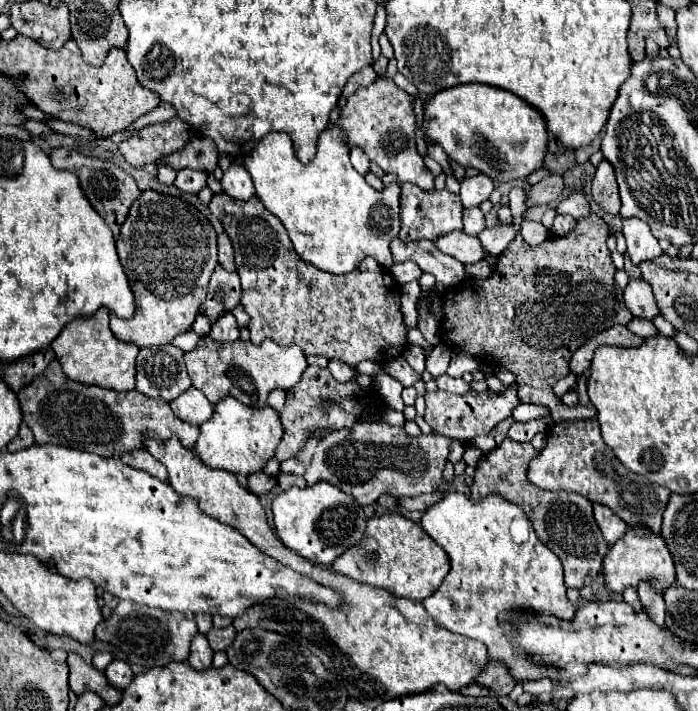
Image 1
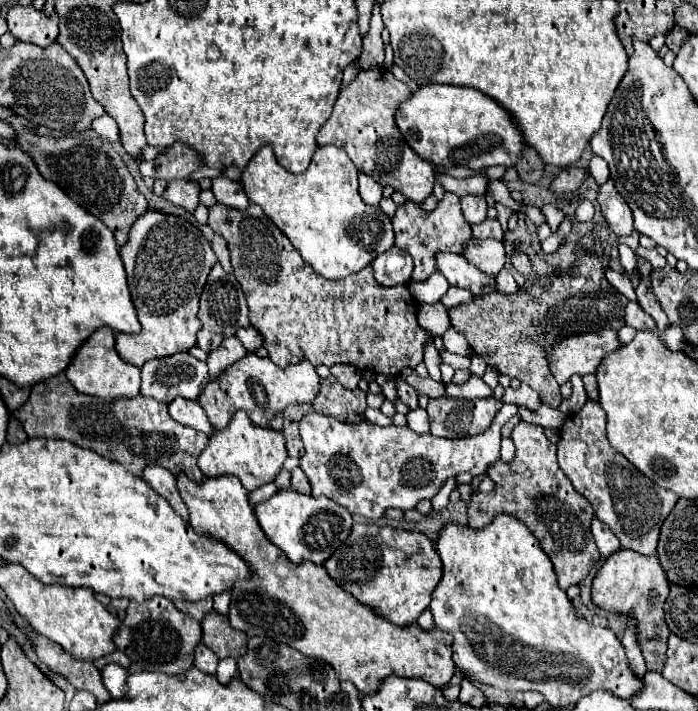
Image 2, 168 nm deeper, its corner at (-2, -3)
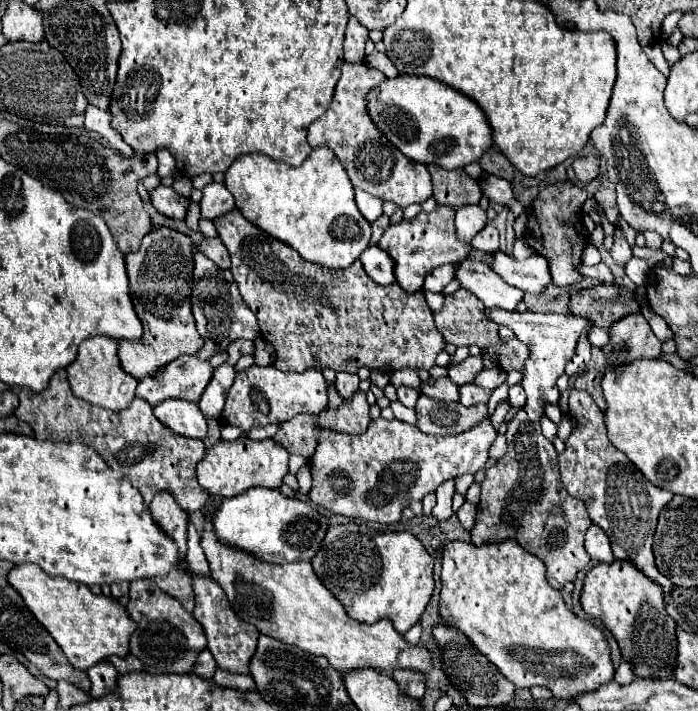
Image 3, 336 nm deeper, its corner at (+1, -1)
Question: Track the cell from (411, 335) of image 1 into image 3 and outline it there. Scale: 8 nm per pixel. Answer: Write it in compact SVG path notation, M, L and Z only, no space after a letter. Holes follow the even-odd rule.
M495 367L495 369L483 369L481 373L477 373L477 377L475 377L473 383L493 391L495 387L499 387L505 381L507 381L507 373L503 373L503 369L499 369L499 367Z

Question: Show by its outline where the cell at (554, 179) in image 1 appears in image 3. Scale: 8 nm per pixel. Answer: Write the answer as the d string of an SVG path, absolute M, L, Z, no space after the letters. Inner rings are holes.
M587 155L583 159L575 159L571 167L573 167L573 171L581 183L589 183L599 173L599 159L595 155Z

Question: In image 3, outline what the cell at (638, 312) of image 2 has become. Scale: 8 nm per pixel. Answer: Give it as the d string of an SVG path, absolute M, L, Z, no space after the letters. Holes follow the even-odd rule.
M641 313L625 315L609 329L609 353L605 355L607 363L623 365L639 357L659 357L661 355L661 341L651 331L647 319Z

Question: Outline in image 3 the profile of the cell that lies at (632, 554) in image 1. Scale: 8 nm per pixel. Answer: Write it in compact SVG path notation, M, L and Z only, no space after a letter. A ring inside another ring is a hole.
M613 561L595 565L581 591L583 609L599 617L617 639L625 659L633 661L637 677L665 679L675 667L675 621L665 613L663 589L631 561Z

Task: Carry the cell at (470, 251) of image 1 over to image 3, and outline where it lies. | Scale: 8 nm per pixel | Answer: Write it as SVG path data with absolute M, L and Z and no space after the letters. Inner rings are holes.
M501 251L493 253L491 259L493 259L491 269L495 273L499 273L499 277L503 277L503 281L507 281L513 287L519 287L521 291L529 291L529 293L537 295L551 281L547 259L539 257L537 253L521 263Z

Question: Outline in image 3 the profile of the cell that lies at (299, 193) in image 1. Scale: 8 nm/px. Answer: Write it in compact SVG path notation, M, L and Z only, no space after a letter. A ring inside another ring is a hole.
M329 147L313 149L301 167L283 165L279 161L273 161L265 153L247 153L233 161L229 171L225 173L225 185L235 197L237 207L249 221L253 221L257 227L277 237L279 241L291 245L311 263L317 263L333 271L341 271L349 267L355 259L359 259L359 255L369 247L371 223L359 213L353 197L351 179Z

